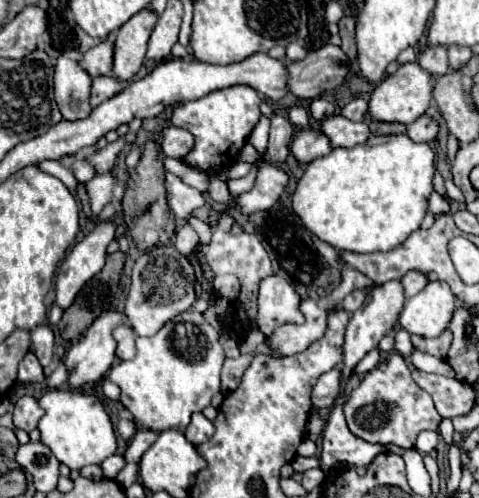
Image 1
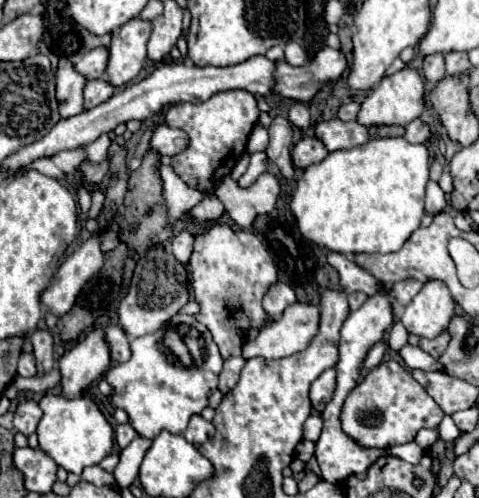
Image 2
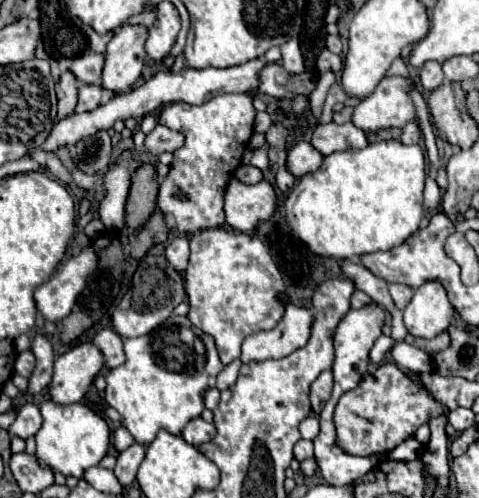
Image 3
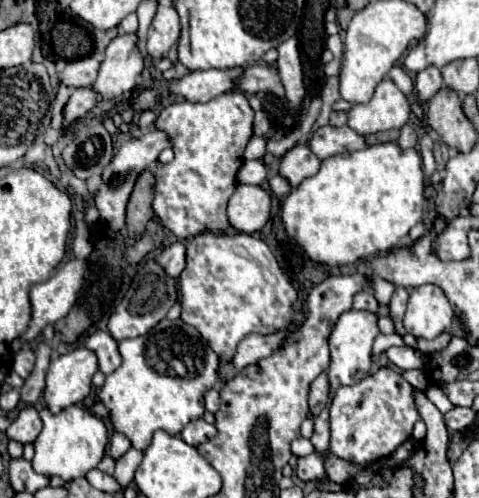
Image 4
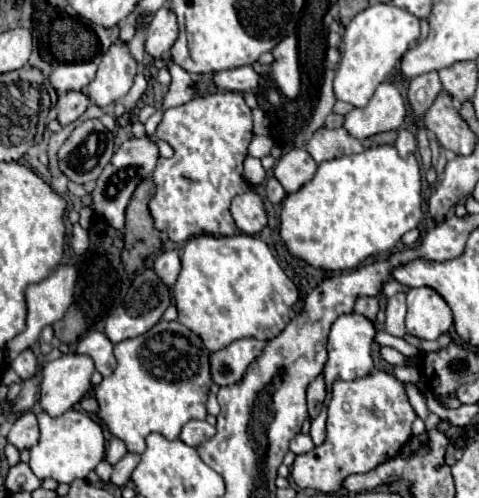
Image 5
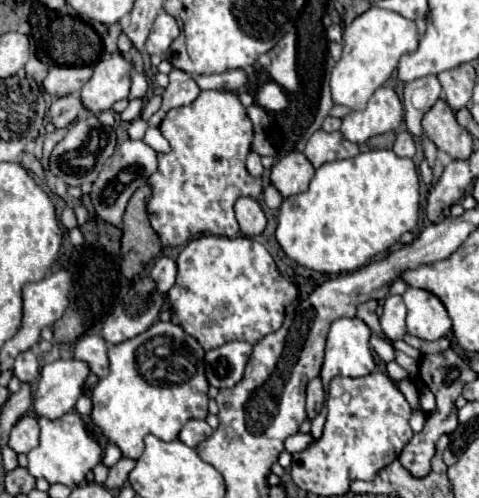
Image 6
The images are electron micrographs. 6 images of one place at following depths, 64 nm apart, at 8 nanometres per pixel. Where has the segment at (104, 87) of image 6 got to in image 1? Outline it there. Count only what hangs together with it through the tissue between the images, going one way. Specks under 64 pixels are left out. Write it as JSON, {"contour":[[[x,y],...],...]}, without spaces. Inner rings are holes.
{"contour":[[[142,10],[116,32],[114,66],[112,66],[112,74],[116,80],[130,82],[136,76],[136,72],[144,62],[146,44],[156,20],[158,16],[154,12]]]}

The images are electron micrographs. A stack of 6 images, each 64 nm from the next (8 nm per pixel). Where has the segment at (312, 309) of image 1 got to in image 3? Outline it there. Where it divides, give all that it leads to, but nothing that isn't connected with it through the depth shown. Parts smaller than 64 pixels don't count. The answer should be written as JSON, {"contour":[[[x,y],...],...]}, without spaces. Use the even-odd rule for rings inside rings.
{"contour":[[[294,304],[286,306],[280,324],[268,332],[256,332],[242,344],[240,362],[248,364],[266,358],[284,358],[308,342],[312,312]]]}

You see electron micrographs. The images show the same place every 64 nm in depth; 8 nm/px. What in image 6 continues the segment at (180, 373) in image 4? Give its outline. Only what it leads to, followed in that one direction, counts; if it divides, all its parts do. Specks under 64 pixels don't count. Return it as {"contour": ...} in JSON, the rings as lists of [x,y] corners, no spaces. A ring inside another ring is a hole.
{"contour":[[[154,322],[146,332],[108,348],[110,374],[92,388],[92,424],[102,436],[122,450],[124,458],[136,460],[144,450],[144,436],[152,434],[164,442],[176,440],[180,428],[190,418],[208,414],[208,382],[204,380],[204,350],[178,324]]]}

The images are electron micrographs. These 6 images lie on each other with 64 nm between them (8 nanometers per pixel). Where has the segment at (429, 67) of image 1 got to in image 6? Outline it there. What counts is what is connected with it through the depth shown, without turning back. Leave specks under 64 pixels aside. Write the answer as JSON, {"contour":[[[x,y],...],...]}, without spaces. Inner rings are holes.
{"contour":[[[424,76],[404,86],[404,122],[412,136],[422,136],[422,116],[436,104],[440,96],[442,88],[436,76]]]}

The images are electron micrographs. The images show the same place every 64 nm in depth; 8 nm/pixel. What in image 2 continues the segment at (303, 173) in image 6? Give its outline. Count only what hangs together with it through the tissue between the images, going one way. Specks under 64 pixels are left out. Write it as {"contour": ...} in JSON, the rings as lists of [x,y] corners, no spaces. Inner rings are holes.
{"contour":[[[302,138],[300,142],[294,144],[290,154],[292,154],[294,166],[300,170],[322,162],[328,156],[328,152],[324,152],[324,146],[316,138]]]}

